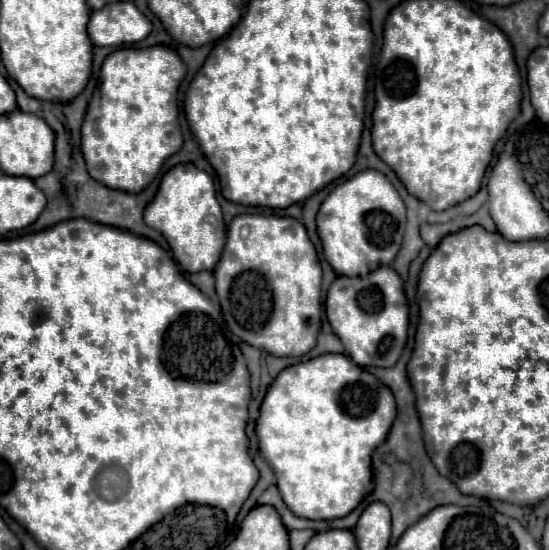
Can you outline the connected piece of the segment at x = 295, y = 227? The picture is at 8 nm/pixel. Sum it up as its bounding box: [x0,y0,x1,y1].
[214,214,322,356]

